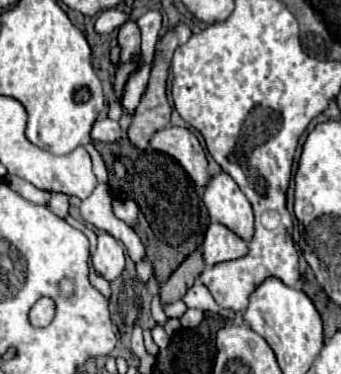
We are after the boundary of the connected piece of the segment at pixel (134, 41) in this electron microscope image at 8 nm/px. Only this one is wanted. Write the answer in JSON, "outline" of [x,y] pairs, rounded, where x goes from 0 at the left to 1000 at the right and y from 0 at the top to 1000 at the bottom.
{"outline":[[[370,56],[352,78],[346,78],[346,115],[358,126],[358,147],[352,147],[352,174],[370,168],[381,152],[393,152],[399,142],[411,142],[411,78],[393,56]]]}

